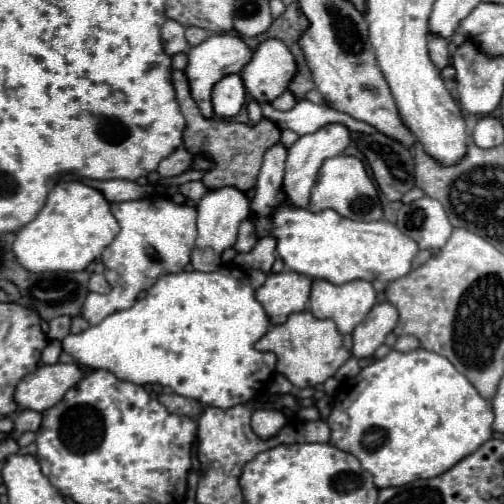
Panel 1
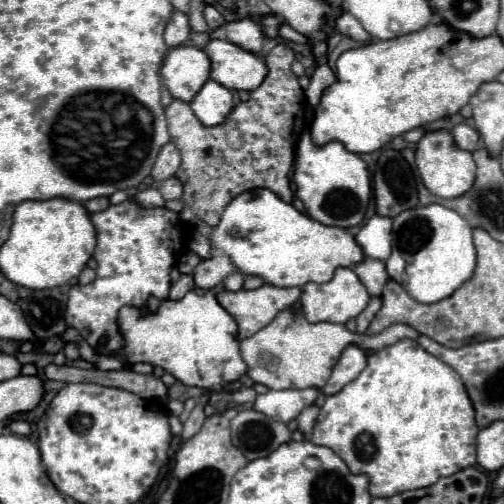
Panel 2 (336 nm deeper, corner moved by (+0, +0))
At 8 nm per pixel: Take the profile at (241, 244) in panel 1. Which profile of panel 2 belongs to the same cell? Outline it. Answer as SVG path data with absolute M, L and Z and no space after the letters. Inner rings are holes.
M213 256L209 260L203 260L197 264L195 272L193 272L193 280L197 288L209 290L213 286L217 286L219 282L223 282L229 274L233 274L235 268L229 262L229 258L225 256Z

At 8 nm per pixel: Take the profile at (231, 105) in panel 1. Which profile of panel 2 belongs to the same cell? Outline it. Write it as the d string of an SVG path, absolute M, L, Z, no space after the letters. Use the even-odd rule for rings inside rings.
M207 80L203 88L195 94L189 106L203 126L217 126L231 112L233 96L231 96L231 90L227 90L225 86L213 80Z

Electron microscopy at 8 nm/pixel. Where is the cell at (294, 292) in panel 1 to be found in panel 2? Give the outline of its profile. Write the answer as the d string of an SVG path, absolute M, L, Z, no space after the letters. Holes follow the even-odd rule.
M263 284L257 290L223 290L217 294L217 302L237 322L237 338L249 338L265 324L269 324L277 312L289 308L301 296L301 288L277 288Z

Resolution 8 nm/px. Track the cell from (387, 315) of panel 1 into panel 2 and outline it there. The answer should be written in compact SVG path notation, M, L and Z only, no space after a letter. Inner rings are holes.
M357 346L345 348L345 352L341 354L341 360L333 368L331 378L327 380L327 384L323 388L319 388L319 392L325 394L325 396L337 394L345 384L353 382L361 374L361 370L365 368L365 364L367 364L365 350L361 350Z

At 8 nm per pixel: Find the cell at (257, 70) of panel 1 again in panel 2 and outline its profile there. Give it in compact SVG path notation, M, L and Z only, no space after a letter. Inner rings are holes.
M209 40L203 50L211 60L209 78L229 90L255 90L267 74L261 58L229 40Z

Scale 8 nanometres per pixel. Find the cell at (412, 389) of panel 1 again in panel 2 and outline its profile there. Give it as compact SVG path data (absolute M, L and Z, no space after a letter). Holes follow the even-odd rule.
M403 338L383 350L371 352L357 380L347 384L341 392L327 396L319 410L311 442L337 452L353 474L367 474L371 478L371 498L389 498L407 490L427 488L441 476L451 476L461 468L475 466L477 432L475 410L459 374L437 356L425 352L415 340Z

